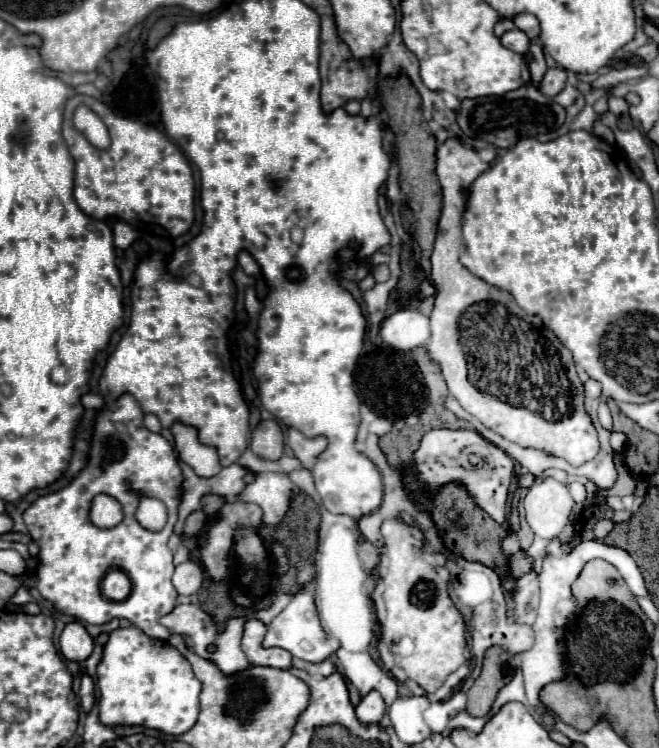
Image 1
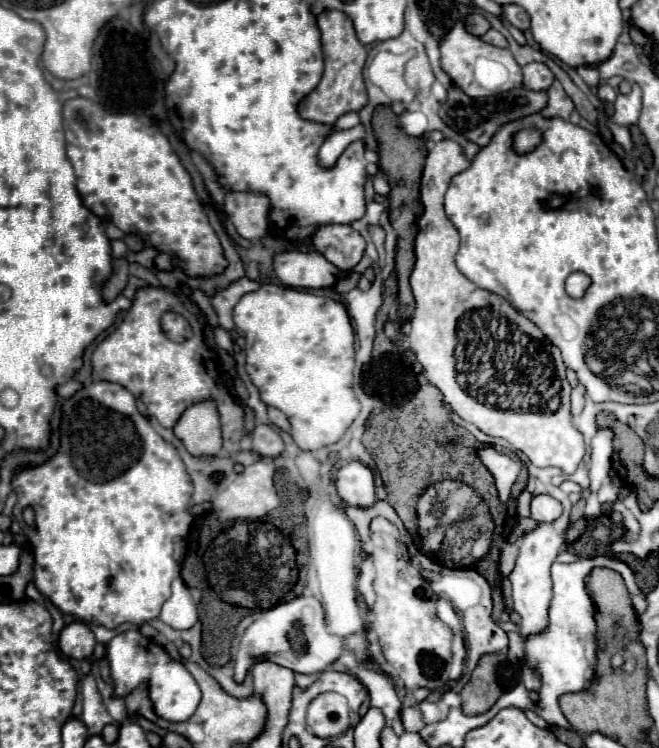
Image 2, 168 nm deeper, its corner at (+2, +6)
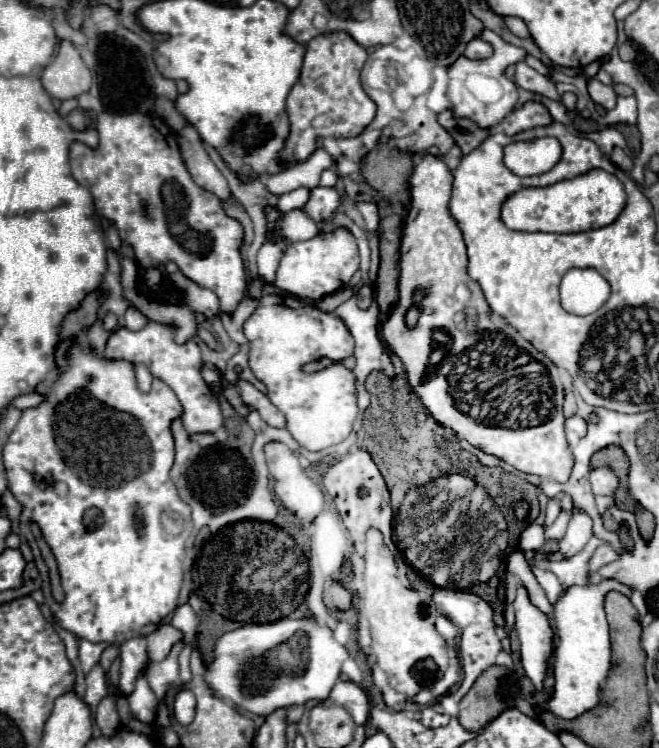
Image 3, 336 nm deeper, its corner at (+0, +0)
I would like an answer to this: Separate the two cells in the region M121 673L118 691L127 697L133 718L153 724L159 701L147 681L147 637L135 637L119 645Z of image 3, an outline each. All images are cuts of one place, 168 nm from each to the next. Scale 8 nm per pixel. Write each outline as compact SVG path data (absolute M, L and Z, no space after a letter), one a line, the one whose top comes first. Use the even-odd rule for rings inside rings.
M147 637L132 638L123 642L119 647L121 673L117 690L128 697L135 687L135 679L139 670L145 669L150 664L147 655Z
M146 668L139 670L135 679L135 687L127 697L127 701L133 718L153 724L159 701L148 685Z

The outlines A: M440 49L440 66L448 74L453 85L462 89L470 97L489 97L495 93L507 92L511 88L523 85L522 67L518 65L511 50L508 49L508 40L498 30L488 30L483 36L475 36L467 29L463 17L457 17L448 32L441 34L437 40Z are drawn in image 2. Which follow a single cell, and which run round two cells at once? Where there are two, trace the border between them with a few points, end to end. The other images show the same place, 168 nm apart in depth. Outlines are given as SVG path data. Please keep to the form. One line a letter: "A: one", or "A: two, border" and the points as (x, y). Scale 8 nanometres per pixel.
A: two, border (481, 36), (488, 43), (499, 47), (507, 47)

